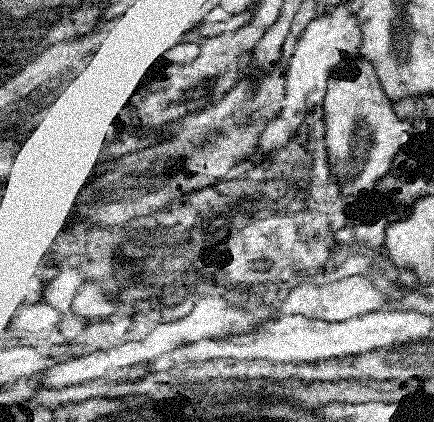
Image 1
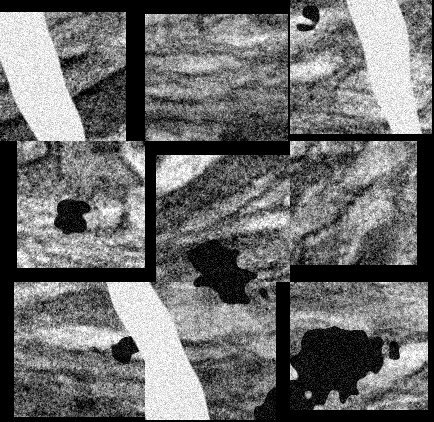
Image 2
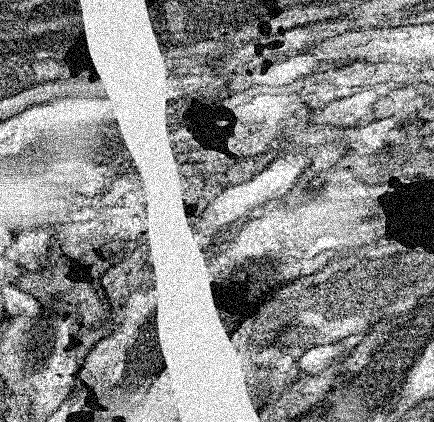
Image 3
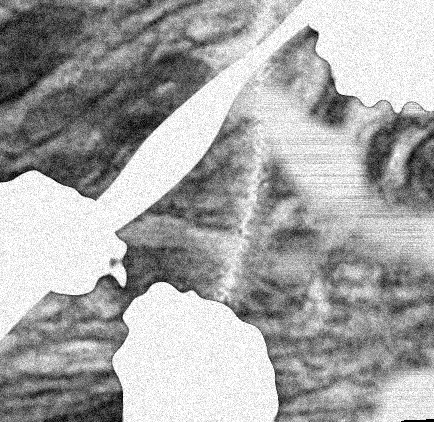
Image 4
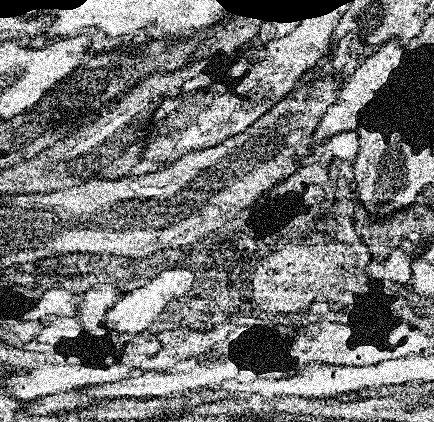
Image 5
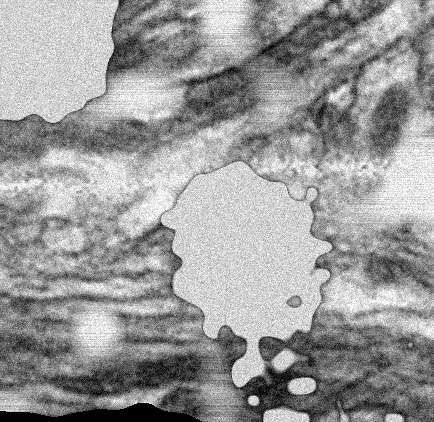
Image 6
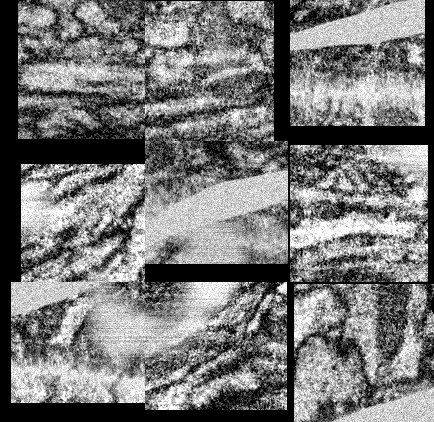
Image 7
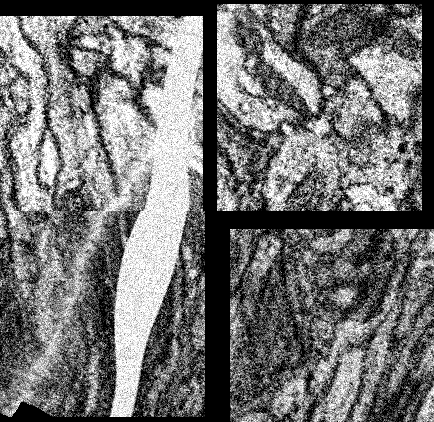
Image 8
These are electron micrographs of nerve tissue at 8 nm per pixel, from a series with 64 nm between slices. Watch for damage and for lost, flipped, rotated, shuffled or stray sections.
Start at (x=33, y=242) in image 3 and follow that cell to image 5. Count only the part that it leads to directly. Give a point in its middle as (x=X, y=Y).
(x=397, y=266)

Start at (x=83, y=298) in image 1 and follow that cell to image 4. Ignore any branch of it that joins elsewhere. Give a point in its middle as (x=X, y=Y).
(x=96, y=299)

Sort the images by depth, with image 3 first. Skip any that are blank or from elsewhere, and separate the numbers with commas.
3, 2, 6, 5, 1, 7, 4, 8

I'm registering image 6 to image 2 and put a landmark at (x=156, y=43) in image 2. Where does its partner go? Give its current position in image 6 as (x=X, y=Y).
(x=91, y=266)

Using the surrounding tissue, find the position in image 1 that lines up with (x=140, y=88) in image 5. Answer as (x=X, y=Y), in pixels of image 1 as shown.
(x=70, y=40)

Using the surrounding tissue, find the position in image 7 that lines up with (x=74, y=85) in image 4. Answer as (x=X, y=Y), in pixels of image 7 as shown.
(x=176, y=349)

